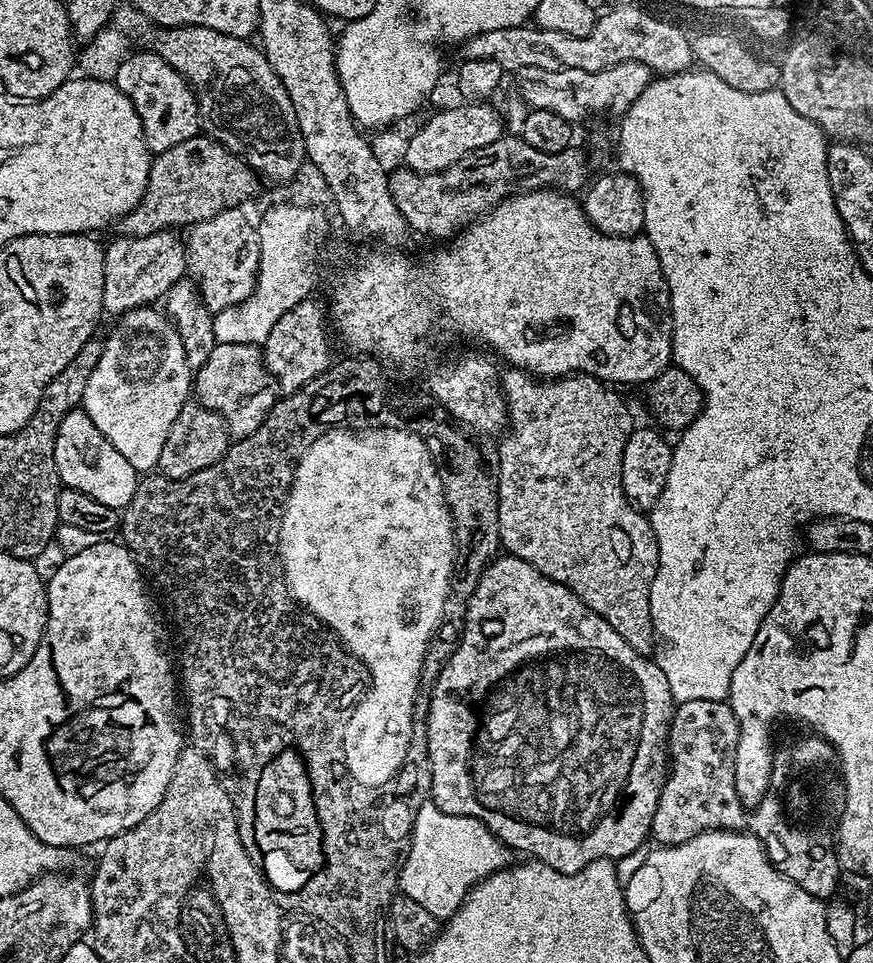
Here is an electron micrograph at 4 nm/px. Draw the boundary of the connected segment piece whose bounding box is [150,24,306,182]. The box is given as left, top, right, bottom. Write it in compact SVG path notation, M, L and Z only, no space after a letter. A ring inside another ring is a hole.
M182 26L181 28L160 28L150 44L151 51L165 60L192 89L200 106L200 127L203 135L216 140L230 150L239 160L244 161L253 172L268 180L292 181L304 164L304 143L298 130L298 118L294 106L270 62L255 43L210 30L204 26Z

